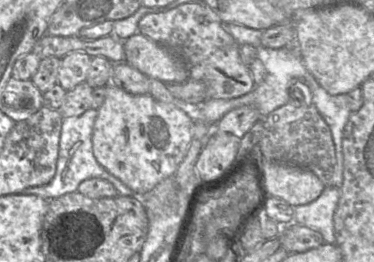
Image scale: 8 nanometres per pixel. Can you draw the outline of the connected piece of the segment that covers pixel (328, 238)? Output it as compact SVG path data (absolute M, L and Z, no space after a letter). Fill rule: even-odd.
M326 187L313 202L294 207L293 222L318 231L325 243L336 244L333 219L339 199L340 188Z

